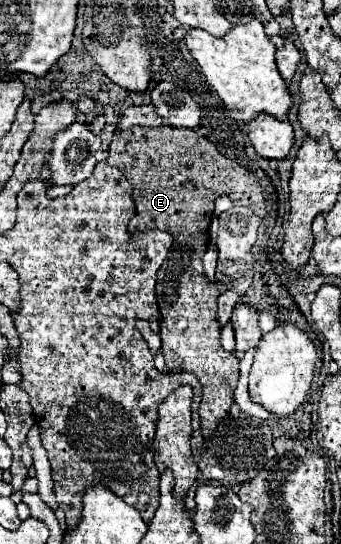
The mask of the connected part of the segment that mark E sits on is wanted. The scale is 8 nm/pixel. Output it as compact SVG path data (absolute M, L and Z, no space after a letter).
M131 127L129 131L117 131L113 135L107 163L121 169L133 187L137 215L131 219L129 227L135 227L135 231L163 229L173 235L167 259L157 271L157 303L161 309L159 335L167 369L171 373L193 373L203 387L201 431L209 441L233 405L233 391L239 379L239 359L219 343L219 291L215 283L207 283L201 263L209 241L213 201L225 195L225 179L217 179L217 175L229 167L229 157L221 155L217 147L195 129Z

